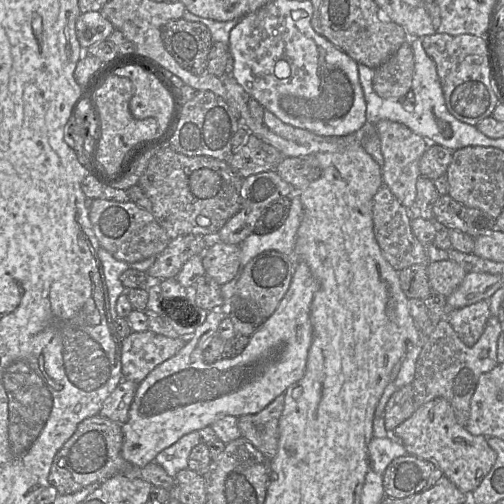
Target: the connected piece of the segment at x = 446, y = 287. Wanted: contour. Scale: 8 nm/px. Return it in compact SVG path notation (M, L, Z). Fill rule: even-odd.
M452 260L430 262L427 275L431 291L445 297L451 295L462 283L467 272Z

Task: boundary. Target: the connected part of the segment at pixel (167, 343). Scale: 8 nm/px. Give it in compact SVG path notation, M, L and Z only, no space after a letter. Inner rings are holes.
M133 331L120 342L123 380L140 383L154 368L176 355L185 344L181 338L170 338L152 331Z

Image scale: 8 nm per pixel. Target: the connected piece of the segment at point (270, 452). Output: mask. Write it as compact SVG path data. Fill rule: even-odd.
M281 394L259 413L236 417L242 437L269 460L277 454L278 424L284 403L284 395Z

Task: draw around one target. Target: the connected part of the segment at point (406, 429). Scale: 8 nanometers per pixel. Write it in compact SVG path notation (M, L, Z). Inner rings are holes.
M441 397L418 407L394 429L393 437L402 443L408 454L436 465L445 477L469 496L489 473L497 458L497 453L489 446L486 437L473 435L460 425L449 402Z

